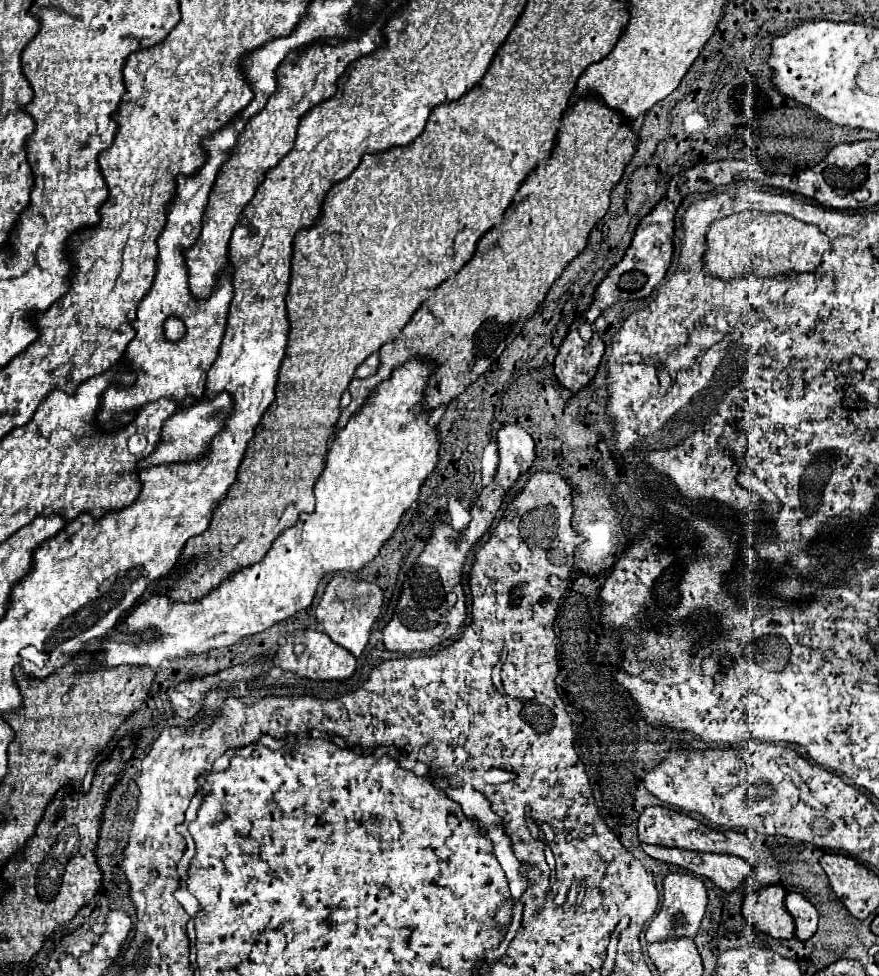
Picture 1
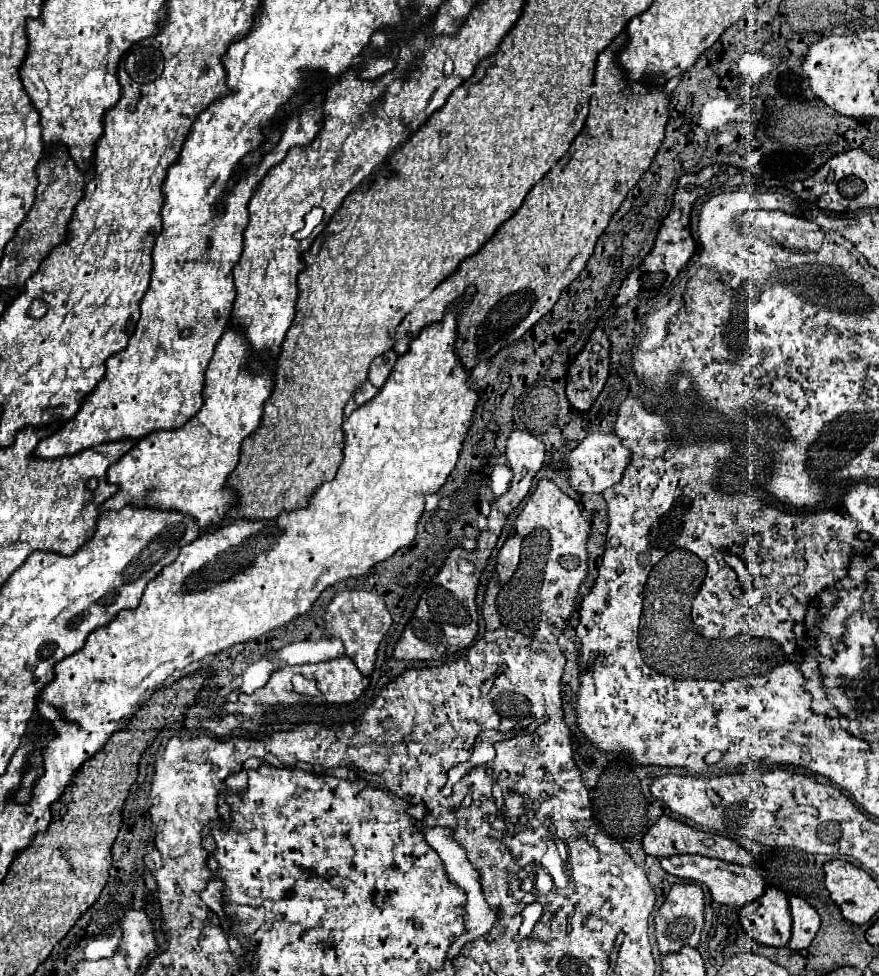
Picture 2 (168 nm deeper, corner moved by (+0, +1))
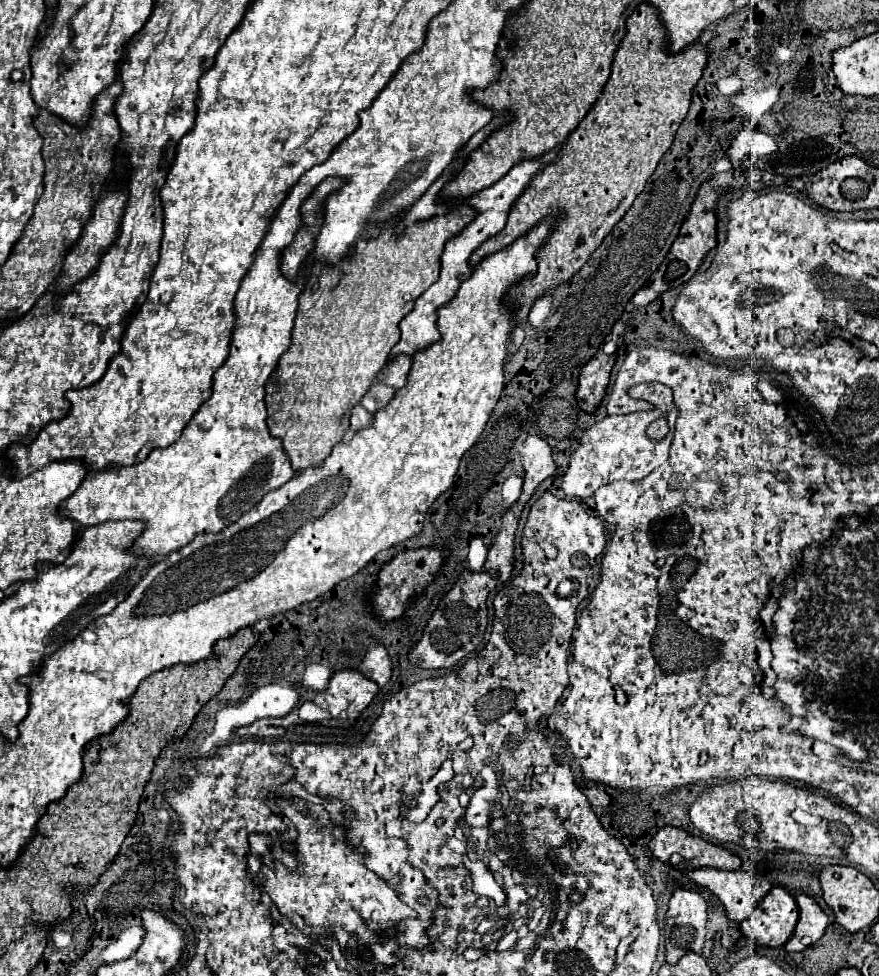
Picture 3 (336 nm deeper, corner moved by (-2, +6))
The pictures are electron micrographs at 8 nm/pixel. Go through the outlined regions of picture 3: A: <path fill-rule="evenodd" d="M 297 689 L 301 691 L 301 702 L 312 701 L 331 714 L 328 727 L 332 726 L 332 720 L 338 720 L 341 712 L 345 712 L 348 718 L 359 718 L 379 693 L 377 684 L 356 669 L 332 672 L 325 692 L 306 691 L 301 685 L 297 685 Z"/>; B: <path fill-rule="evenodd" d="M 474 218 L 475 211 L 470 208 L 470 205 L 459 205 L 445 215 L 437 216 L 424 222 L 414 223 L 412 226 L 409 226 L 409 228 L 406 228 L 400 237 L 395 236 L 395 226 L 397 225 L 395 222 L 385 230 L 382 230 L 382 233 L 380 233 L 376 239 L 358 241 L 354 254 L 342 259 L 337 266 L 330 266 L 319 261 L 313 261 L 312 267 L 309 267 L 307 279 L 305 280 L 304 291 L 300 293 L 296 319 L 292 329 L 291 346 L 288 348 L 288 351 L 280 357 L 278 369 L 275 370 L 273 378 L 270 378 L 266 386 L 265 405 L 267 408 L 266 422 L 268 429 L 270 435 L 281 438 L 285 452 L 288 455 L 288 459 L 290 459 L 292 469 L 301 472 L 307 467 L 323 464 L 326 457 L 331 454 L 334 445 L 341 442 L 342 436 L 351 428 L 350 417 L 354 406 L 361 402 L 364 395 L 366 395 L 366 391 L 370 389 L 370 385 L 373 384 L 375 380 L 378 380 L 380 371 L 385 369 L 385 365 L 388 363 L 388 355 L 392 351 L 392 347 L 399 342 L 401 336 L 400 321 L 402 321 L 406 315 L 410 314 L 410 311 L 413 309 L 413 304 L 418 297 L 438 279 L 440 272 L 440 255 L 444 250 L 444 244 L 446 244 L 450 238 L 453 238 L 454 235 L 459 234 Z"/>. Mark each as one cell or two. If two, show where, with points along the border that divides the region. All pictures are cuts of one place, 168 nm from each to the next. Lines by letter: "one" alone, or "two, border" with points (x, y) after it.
A: one
B: one

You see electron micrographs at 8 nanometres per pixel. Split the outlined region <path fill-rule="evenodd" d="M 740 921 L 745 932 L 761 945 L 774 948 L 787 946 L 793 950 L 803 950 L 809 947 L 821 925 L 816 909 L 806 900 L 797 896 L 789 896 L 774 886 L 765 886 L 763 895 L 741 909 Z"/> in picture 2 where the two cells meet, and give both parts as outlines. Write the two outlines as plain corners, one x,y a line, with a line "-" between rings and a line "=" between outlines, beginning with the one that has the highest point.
765,886
763,895
741,909
740,921
745,932
761,945
787,946
793,925
789,895
780,888
=
789,896
789,905
793,925
787,947
793,950
806,949
819,931
820,916
818,916
814,907
800,897

